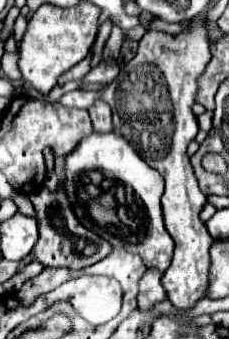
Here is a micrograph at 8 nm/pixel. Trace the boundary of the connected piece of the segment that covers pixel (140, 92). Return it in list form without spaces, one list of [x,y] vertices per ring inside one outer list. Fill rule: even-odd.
[[[203,18],[183,22],[189,26],[187,32],[169,36],[165,32],[147,30],[141,38],[141,48],[127,66],[121,68],[119,76],[101,90],[73,90],[61,96],[59,102],[71,108],[89,108],[95,100],[103,100],[113,110],[115,130],[123,130],[123,138],[139,152],[139,156],[161,172],[165,178],[165,194],[161,198],[165,228],[175,240],[175,256],[171,266],[165,270],[161,284],[167,298],[177,308],[193,308],[205,298],[209,280],[209,248],[213,238],[205,224],[199,220],[199,212],[207,202],[207,196],[199,190],[193,176],[193,168],[187,156],[187,146],[195,140],[199,126],[191,112],[197,92],[197,76],[209,62],[209,34]]]

